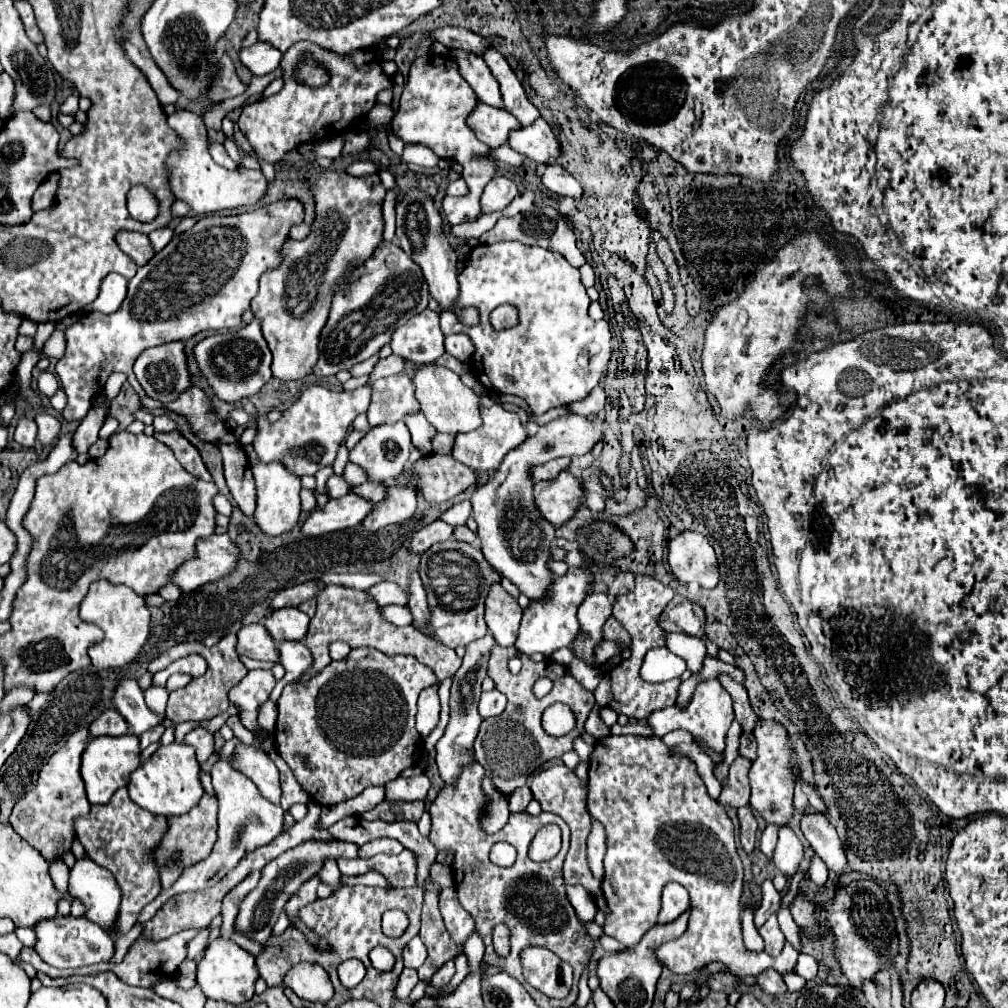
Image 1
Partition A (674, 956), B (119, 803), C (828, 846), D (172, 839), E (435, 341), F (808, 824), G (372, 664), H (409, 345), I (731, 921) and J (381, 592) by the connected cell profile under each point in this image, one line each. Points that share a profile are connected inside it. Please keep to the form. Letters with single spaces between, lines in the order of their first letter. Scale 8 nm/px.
A I
B
C F
D
E H
G
J

